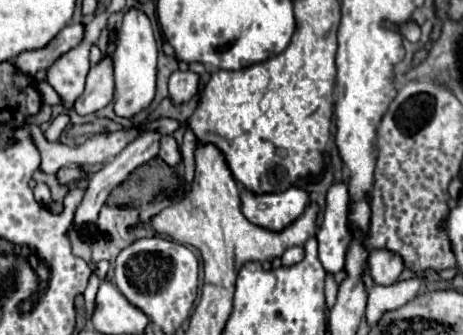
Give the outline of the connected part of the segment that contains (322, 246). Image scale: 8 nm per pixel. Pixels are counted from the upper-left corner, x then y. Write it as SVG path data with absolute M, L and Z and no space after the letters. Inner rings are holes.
M346 183L332 185L326 197L324 219L316 233L318 259L328 273L338 273L344 267L346 247L350 245L348 211L350 211L350 195Z

